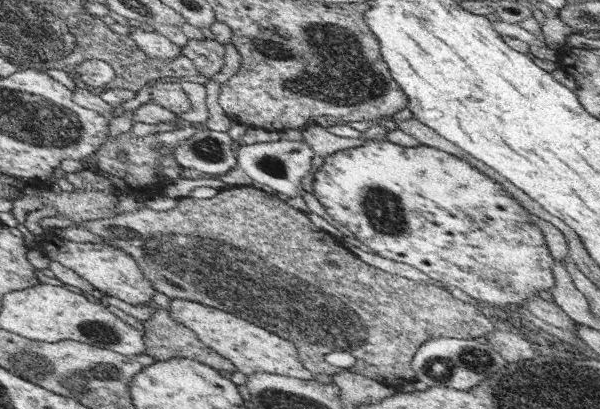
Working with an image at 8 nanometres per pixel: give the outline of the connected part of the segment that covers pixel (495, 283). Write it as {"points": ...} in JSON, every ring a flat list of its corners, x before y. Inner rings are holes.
{"points":[[364,139,364,144,358,146,358,148,346,148,346,150,338,150,338,152,324,156,324,164,318,167,314,173,312,187,314,189,313,194,322,204,324,210,338,224,342,224,346,230,350,230,356,236,356,240,374,250,374,253,390,260,410,264,426,273,432,280,437,280,440,286,459,288,459,290,464,291,464,294,470,295,481,303,490,303,502,309,504,307,512,309,515,305,525,308,523,304,525,304,526,299,538,295,539,290,550,292,550,289,554,287,553,266,556,260,546,246,542,229,531,221,531,213,512,194,504,190,496,180,455,155,426,145,405,147,388,142,386,139]]}

